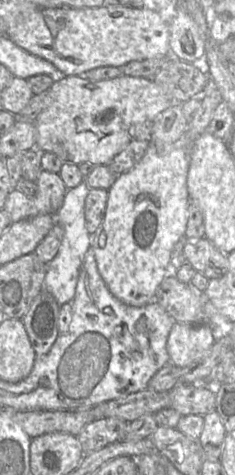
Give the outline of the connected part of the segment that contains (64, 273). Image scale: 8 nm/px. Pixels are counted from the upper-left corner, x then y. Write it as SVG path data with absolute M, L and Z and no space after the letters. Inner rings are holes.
M84 181L73 189L67 189L63 205L53 215L54 224L58 224L63 228L64 236L58 253L47 263L44 288L54 296L59 305L73 300L85 254L91 247L90 233L86 229L84 216L85 199L89 191L90 188Z

